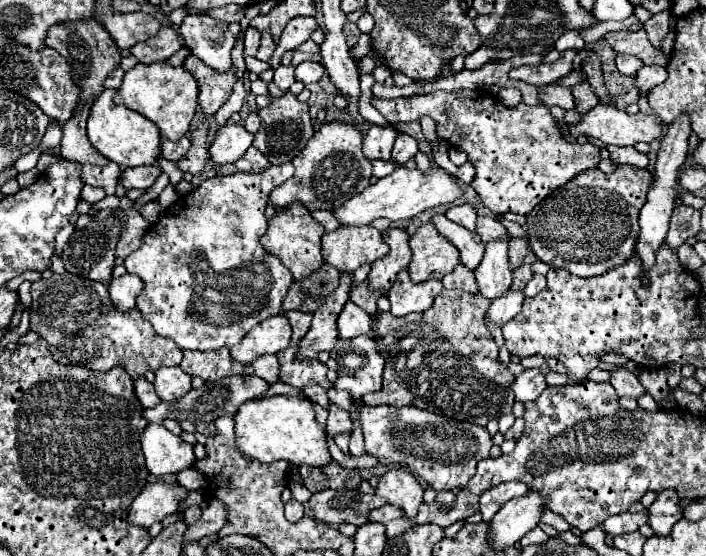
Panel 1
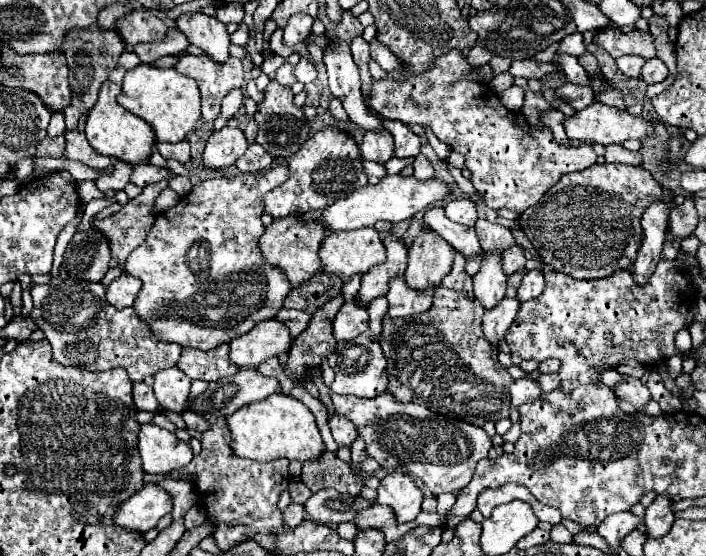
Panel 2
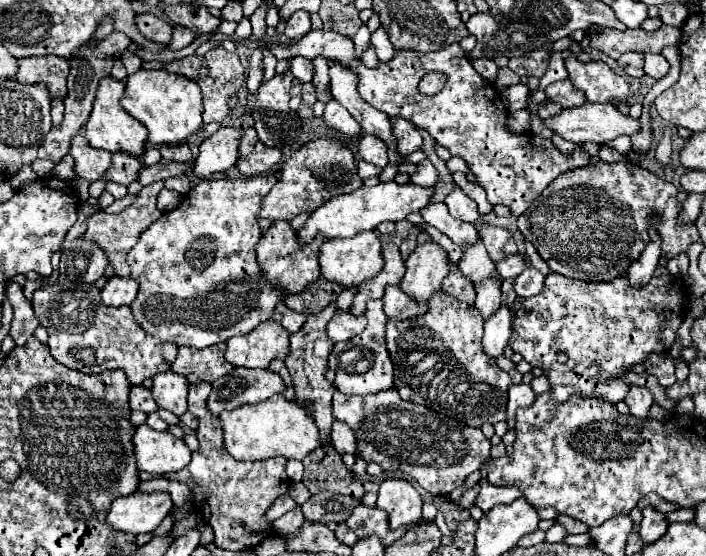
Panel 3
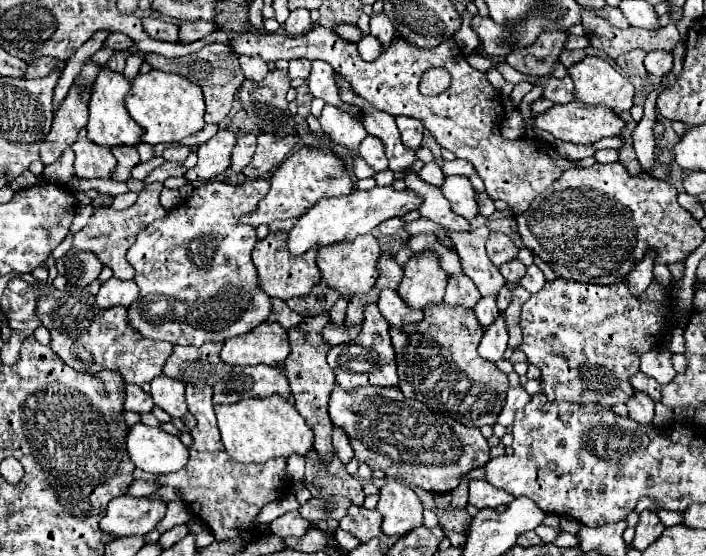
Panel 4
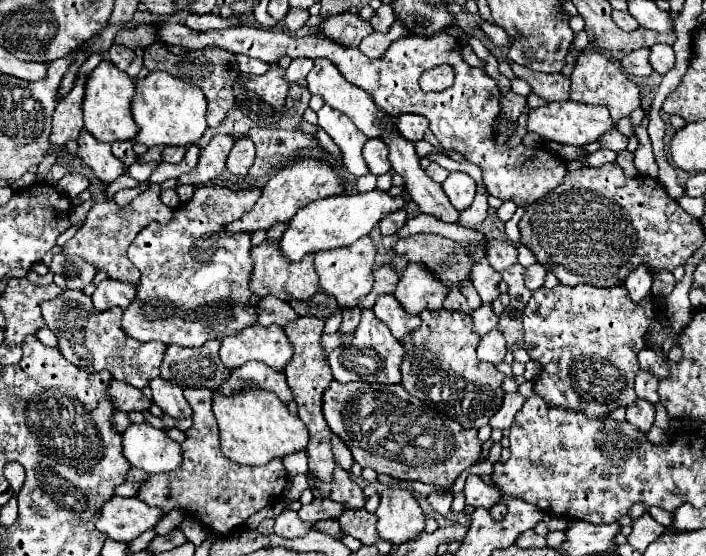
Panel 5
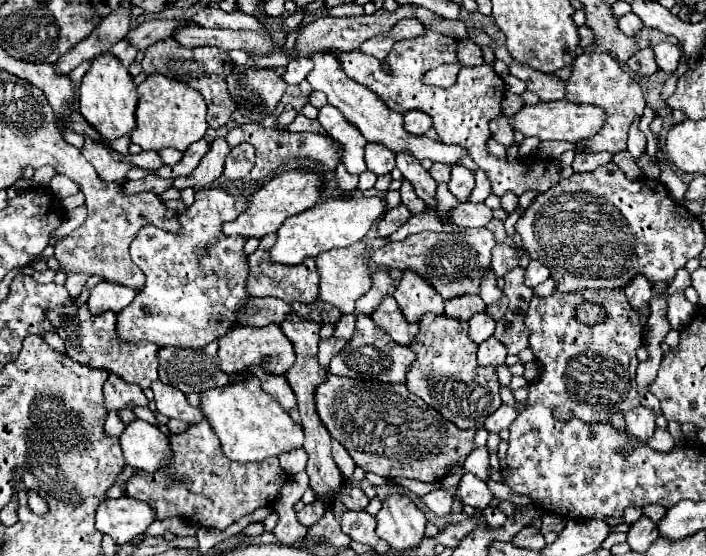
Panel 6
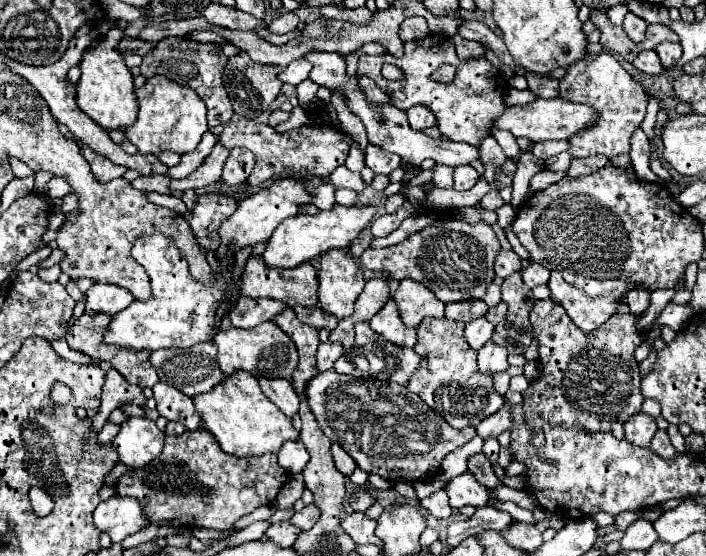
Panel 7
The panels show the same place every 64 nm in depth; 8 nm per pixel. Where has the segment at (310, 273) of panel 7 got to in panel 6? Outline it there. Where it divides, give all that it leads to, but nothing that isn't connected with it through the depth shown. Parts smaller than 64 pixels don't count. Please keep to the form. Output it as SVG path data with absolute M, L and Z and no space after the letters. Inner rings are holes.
M256 250L248 256L248 282L246 290L250 296L274 296L288 304L302 302L312 304L318 300L318 272L314 260L308 260L308 264L296 264L296 266L284 266L270 260L268 252Z

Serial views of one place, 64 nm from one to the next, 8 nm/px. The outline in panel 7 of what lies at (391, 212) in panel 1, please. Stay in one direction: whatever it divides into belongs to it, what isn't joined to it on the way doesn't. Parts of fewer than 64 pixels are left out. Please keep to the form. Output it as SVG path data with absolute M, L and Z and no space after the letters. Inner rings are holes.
M336 204L332 210L328 212L320 212L316 216L292 216L286 218L272 234L272 238L266 244L266 250L262 254L264 264L268 264L270 268L296 268L302 262L310 262L312 258L332 250L332 248L346 248L356 236L358 232L370 224L370 220L374 218L376 208L374 206L340 206Z

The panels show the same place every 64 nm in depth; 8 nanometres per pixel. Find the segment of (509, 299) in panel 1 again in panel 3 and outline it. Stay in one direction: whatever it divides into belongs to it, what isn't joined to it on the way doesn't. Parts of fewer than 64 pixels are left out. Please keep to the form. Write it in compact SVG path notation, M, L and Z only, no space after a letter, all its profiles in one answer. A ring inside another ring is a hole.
M502 306L490 320L484 322L482 346L484 346L484 354L488 354L488 358L498 358L496 364L498 364L504 372L510 372L510 370L514 368L512 360L502 356L504 348L508 346L510 336L512 336L510 306Z

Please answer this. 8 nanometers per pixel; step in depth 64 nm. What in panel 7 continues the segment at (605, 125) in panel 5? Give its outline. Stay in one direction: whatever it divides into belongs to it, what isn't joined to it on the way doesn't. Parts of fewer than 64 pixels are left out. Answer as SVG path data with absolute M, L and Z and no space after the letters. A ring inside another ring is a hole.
M536 98L530 104L524 106L510 106L502 112L500 118L496 118L496 122L492 122L492 130L508 130L512 132L516 138L528 138L532 142L540 142L540 140L568 140L568 136L576 134L578 130L586 128L588 124L596 122L596 110L584 104L574 104L562 98L554 98L554 100L544 100L544 98Z

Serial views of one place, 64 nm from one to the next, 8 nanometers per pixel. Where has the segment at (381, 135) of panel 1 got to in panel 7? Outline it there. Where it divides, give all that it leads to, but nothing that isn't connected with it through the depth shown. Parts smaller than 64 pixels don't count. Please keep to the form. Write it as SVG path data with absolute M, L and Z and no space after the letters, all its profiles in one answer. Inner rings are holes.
M368 146L366 148L366 166L374 170L374 174L390 174L400 166L400 156L392 152L384 152L382 148Z

